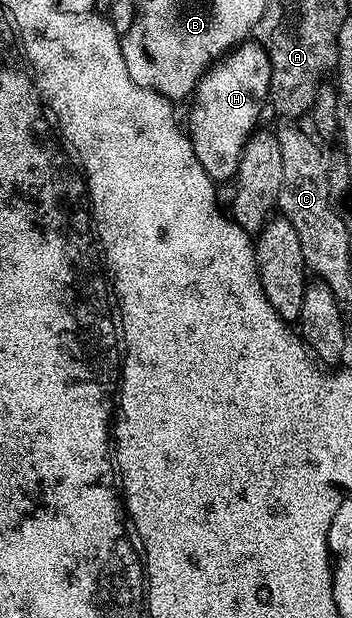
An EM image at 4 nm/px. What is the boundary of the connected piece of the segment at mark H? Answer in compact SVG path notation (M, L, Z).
M243 40L230 52L211 63L195 86L195 92L190 99L191 115L185 118L185 133L191 139L191 148L201 166L216 183L234 179L239 167L239 157L247 143L247 137L260 125L259 117L263 114L271 93L271 55L252 40Z

